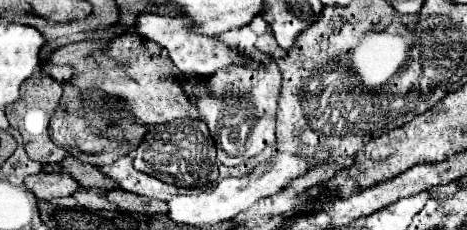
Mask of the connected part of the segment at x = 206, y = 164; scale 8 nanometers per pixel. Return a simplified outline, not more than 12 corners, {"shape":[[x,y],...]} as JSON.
{"shape":[[199,119],[151,125],[137,171],[177,187],[219,179]]}

